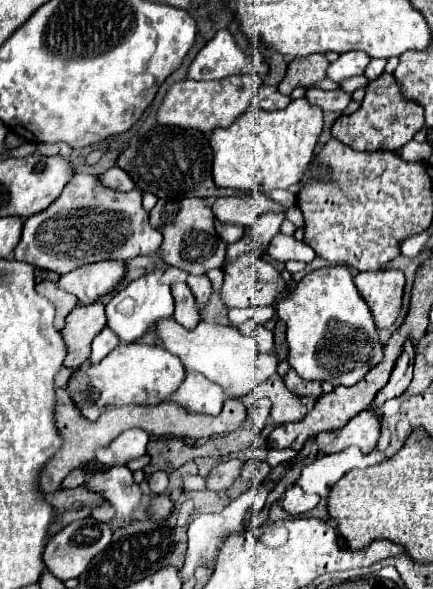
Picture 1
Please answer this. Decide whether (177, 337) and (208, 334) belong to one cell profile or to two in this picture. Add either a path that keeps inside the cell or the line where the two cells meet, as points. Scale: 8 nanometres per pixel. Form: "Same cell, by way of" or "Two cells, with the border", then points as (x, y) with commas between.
Same cell, by way of (192, 336)

